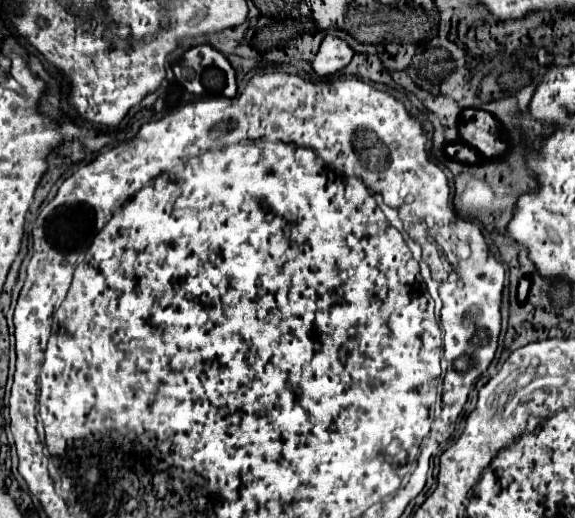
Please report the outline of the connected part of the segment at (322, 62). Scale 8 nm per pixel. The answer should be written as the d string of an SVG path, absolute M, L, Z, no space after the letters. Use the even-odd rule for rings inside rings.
M326 34L316 58L312 60L312 66L314 66L316 74L320 74L320 76L334 74L336 70L344 68L352 60L352 56L354 56L354 50L348 46L346 40Z

